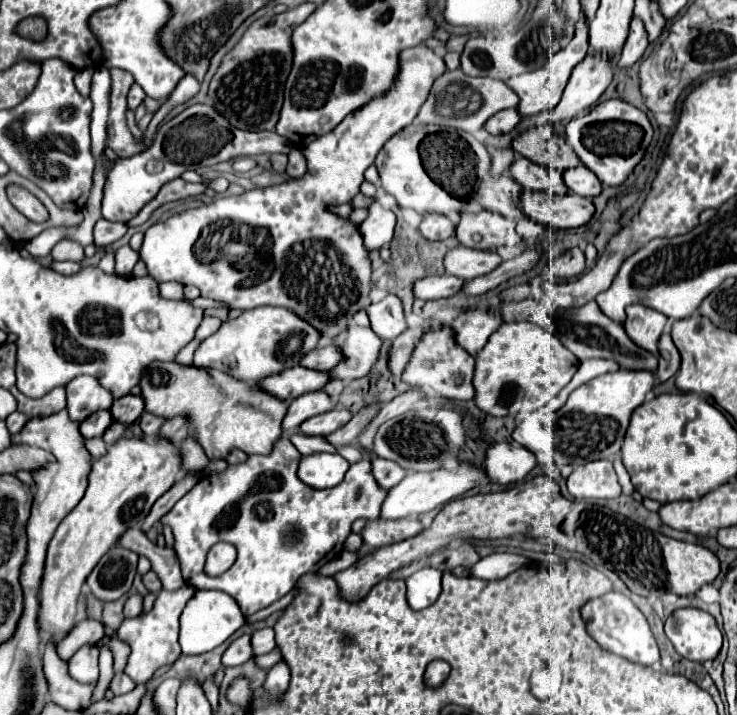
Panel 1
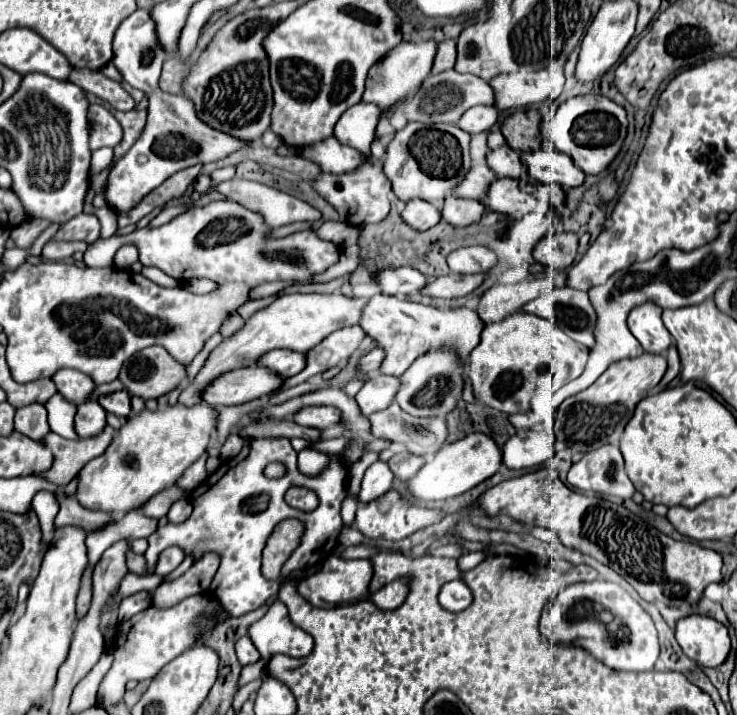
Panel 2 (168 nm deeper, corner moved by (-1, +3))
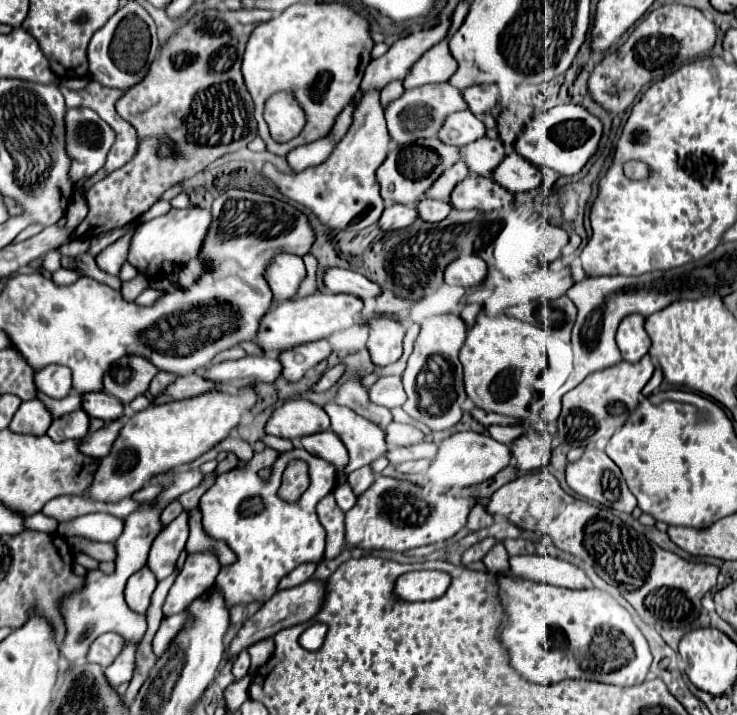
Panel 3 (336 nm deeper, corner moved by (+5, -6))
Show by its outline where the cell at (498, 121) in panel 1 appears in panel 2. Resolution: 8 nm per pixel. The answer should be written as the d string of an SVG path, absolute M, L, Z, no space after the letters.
M475 106L463 112L457 126L469 134L479 134L479 132L491 130L491 126L497 122L497 116L499 116L499 110L495 106Z

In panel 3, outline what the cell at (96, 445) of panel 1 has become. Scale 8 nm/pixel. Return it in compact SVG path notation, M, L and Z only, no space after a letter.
M121 421L105 423L103 429L91 433L91 435L83 441L83 445L79 447L79 451L81 451L83 455L87 455L87 457L93 457L93 459L105 457L105 455L111 451L111 445L113 445L113 441L117 439L121 427L123 427Z

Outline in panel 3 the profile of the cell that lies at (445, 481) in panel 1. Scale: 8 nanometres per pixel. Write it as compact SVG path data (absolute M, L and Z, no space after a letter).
M461 431L461 433L447 437L439 445L437 457L433 459L433 463L427 471L433 471L433 483L443 485L445 489L453 489L453 487L471 487L471 485L483 483L483 481L495 477L509 463L511 463L511 453L509 453L507 445L495 441L489 435Z

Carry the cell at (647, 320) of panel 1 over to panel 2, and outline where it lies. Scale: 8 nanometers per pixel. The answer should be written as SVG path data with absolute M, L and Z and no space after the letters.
M641 304L629 312L629 330L639 340L645 352L663 354L671 346L671 334L663 326L661 308L657 304Z

